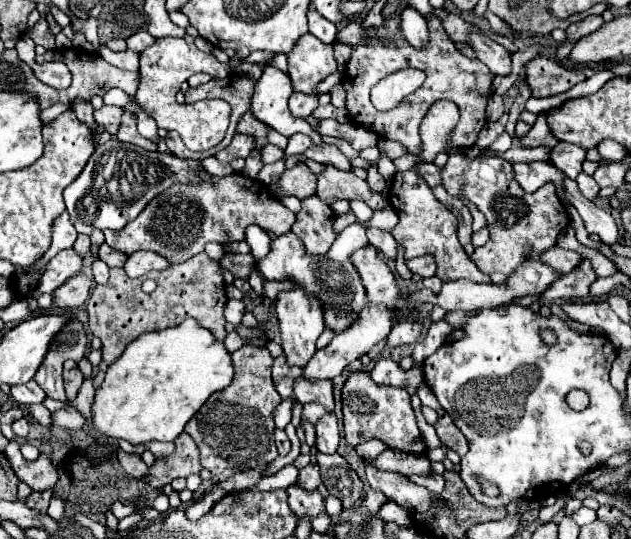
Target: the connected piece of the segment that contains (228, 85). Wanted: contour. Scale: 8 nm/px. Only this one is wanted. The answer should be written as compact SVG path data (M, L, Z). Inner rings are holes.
M230 73L224 79L212 79L204 85L198 85L198 87L192 87L186 91L186 103L200 101L200 99L222 99L230 105L230 109L232 109L230 127L228 127L222 143L218 143L216 147L224 149L230 145L238 119L250 109L250 91L254 91L254 81L240 77L236 73Z

